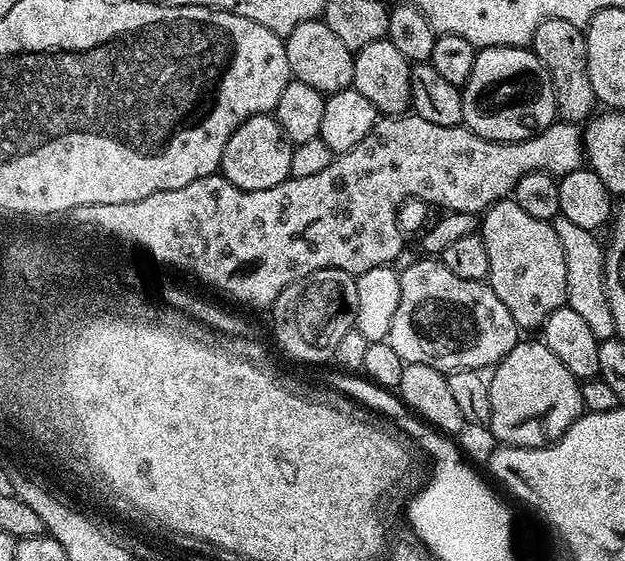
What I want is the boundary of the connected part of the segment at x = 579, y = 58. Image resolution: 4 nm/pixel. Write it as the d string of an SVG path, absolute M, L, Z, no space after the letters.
M547 19L534 29L530 49L538 61L542 61L550 77L557 116L566 123L583 124L598 107L594 85L590 85L590 69L586 65L584 31L565 19Z

